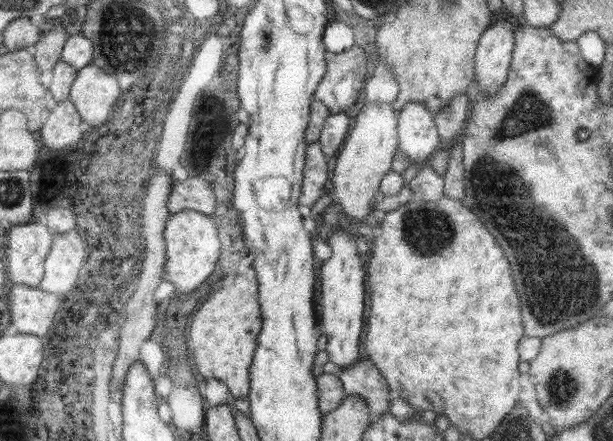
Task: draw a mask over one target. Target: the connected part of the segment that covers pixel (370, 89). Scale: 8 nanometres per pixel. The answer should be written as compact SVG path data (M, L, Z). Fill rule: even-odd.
M381 64L375 74L368 77L363 89L367 103L392 105L396 101L399 88L391 71L389 65Z

